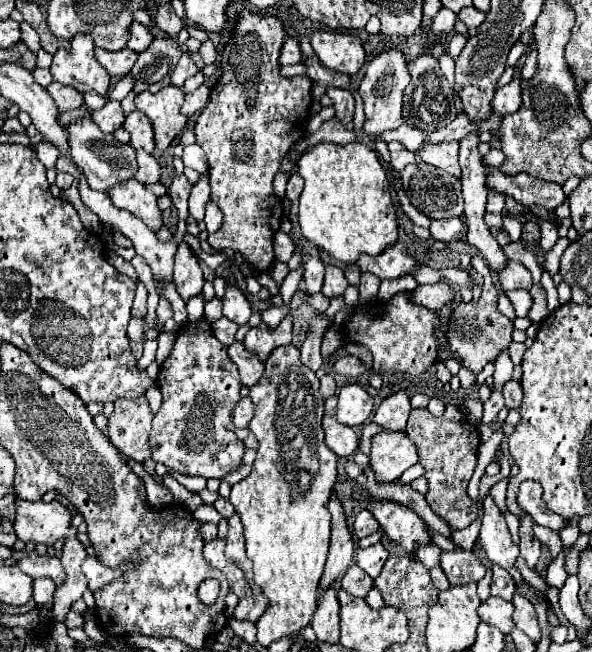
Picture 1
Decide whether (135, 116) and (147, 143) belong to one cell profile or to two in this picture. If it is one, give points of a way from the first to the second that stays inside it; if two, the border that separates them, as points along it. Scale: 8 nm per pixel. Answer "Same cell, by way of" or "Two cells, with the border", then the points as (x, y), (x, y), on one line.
Same cell, by way of (144, 140)

